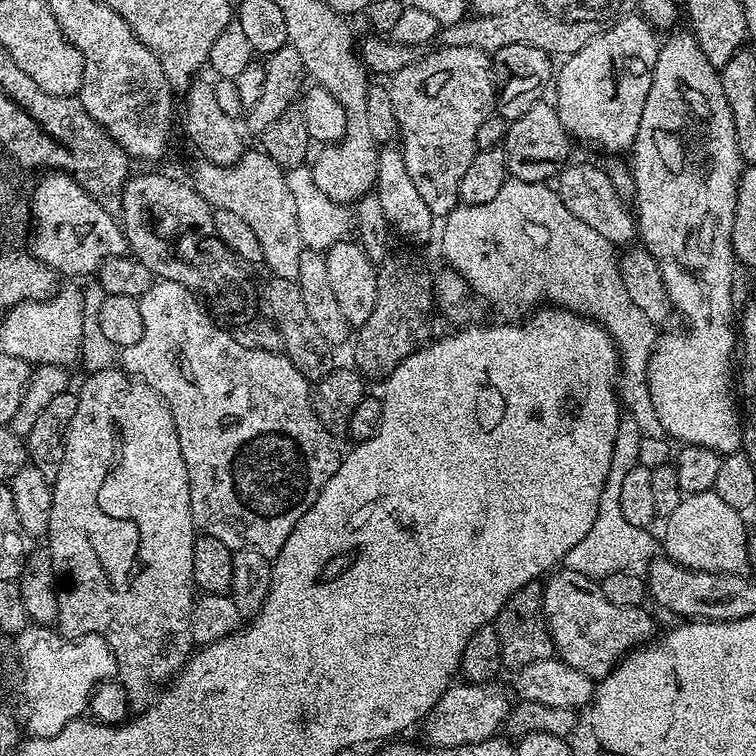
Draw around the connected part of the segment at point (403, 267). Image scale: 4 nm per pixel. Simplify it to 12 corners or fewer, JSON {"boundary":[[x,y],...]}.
{"boundary":[[419,251],[376,270],[355,367],[386,378],[433,339],[434,272]]}

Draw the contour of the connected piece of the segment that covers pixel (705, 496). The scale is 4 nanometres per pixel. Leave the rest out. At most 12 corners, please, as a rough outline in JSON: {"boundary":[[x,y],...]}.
{"boundary":[[715,490],[663,521],[663,555],[699,572],[747,573],[750,532]]}

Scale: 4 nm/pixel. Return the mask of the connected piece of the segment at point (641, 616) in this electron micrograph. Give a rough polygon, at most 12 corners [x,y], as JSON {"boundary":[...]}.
{"boundary":[[566,567],[543,581],[555,655],[595,682],[656,628]]}

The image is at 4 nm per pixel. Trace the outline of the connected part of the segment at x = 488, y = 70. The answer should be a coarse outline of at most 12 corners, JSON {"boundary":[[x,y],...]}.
{"boundary":[[437,48],[388,93],[406,170],[433,215],[493,115],[492,56]]}

